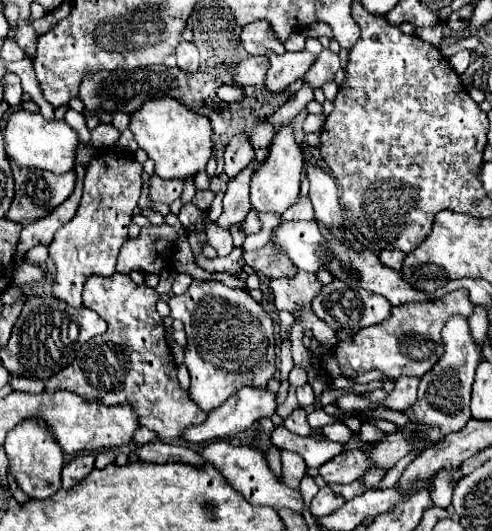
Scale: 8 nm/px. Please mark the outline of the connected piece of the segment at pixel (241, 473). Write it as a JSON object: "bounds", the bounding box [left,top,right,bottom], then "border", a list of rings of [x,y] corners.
{"bounds":[201,440,305,514],"border":[[[217,440],[217,442],[211,442],[209,446],[205,446],[201,450],[201,456],[203,456],[203,460],[211,462],[231,482],[231,486],[237,488],[251,504],[255,504],[255,506],[271,506],[275,510],[289,508],[289,510],[295,510],[295,512],[303,514],[305,504],[303,504],[303,498],[301,498],[301,492],[289,488],[287,484],[283,484],[281,480],[275,478],[275,474],[267,466],[267,460],[265,460],[263,452],[257,452],[255,448],[245,446],[245,444],[233,446],[229,442],[225,442],[225,440]]]}

